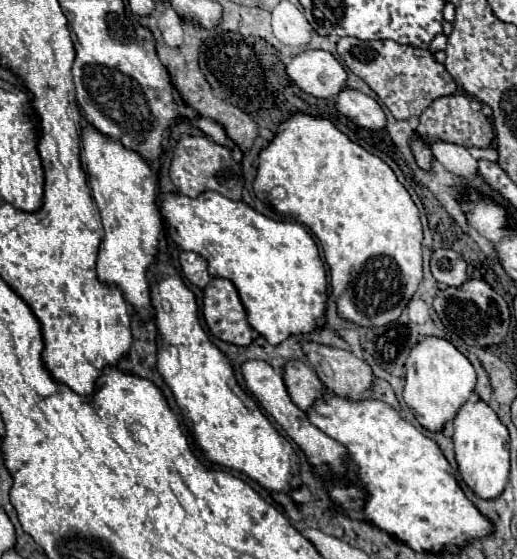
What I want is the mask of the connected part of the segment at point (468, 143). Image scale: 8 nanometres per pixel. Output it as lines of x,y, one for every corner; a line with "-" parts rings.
447,95
435,99
419,117
419,125
413,133
411,139
411,151
415,155
415,161
421,169
429,171
433,163
433,151
431,145
435,141
445,141
445,143
455,143
463,147
489,147
491,141
495,139
495,131
491,121
481,113
481,103
475,99
469,99
465,95

